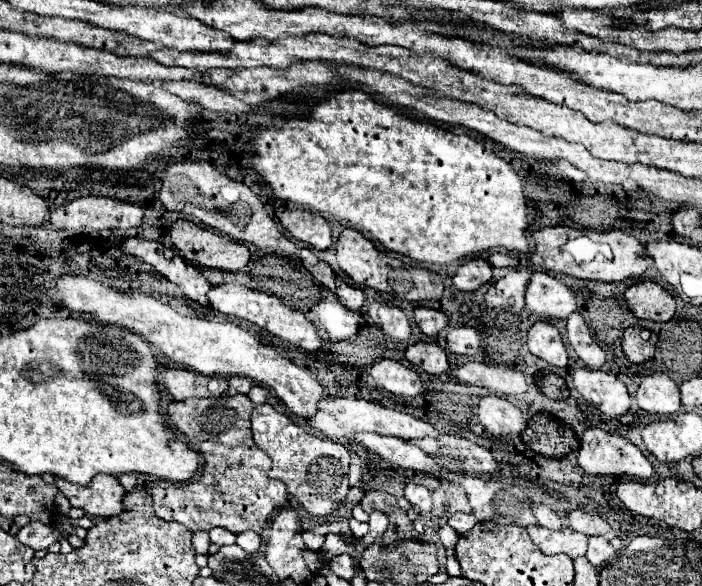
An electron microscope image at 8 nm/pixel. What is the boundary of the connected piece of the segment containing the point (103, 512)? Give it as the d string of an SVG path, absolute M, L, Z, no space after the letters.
M98 474L90 486L78 486L68 480L56 478L56 486L72 506L82 508L88 516L112 518L118 516L118 512L126 510L122 504L126 490L114 476Z

